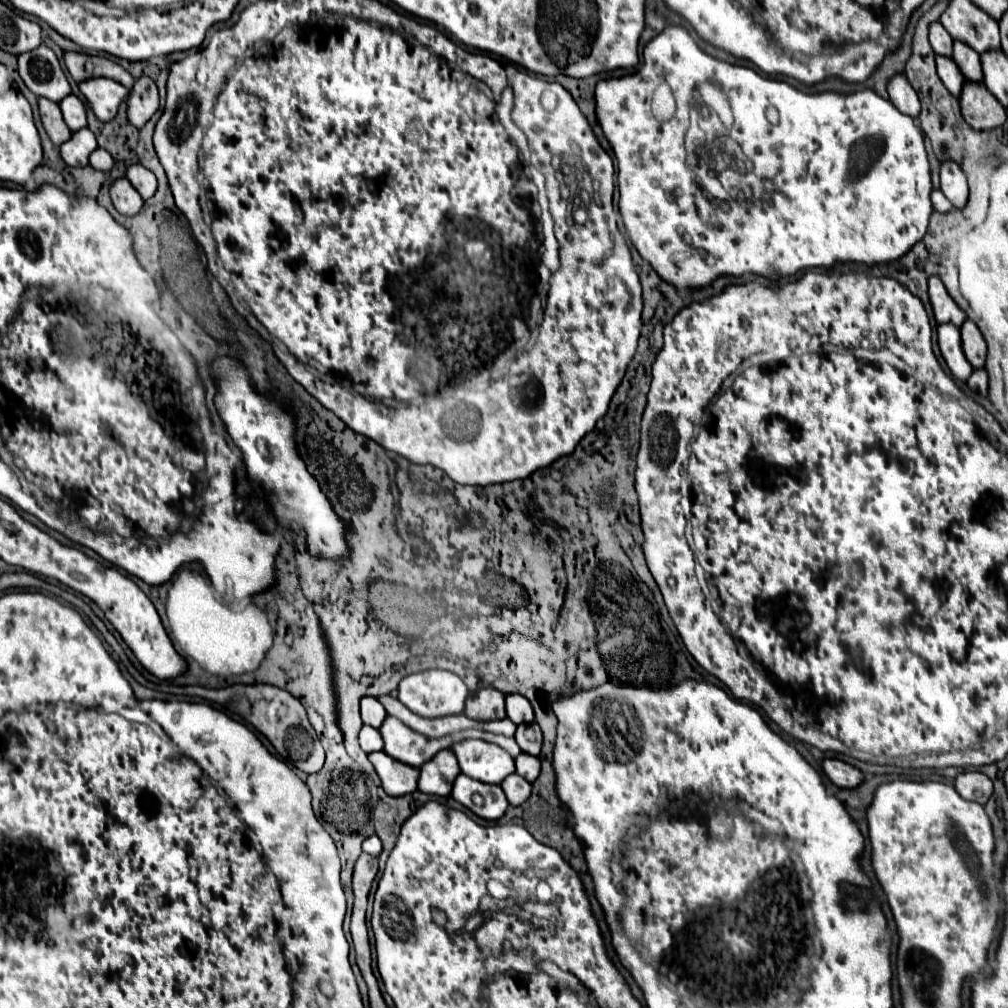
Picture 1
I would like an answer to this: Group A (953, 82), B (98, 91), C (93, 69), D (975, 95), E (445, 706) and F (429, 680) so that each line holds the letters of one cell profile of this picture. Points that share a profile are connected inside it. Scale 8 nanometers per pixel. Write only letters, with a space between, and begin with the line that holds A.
A
B
C
D
E F

